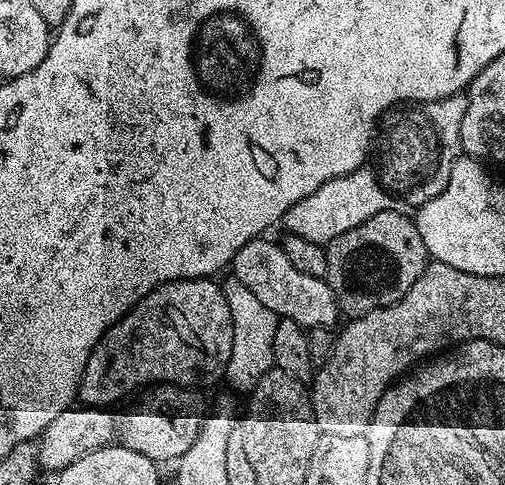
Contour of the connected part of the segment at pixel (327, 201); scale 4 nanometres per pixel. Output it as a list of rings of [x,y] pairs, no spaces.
[[[362,168],[321,185],[311,196],[293,205],[285,214],[283,222],[287,224],[286,229],[290,233],[325,246],[343,232],[355,228],[356,224],[361,224],[379,212],[394,209],[396,204],[396,199],[385,190],[378,177],[370,169]]]

